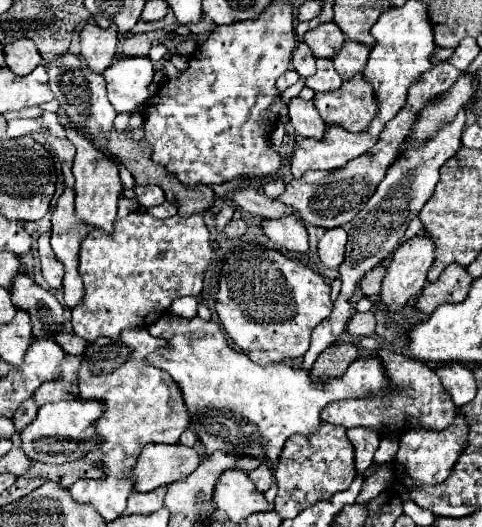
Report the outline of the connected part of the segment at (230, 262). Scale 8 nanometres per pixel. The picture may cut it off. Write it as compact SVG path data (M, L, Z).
M242 241L232 253L226 255L224 265L218 275L218 293L216 293L216 315L230 335L230 339L240 347L258 365L278 363L294 357L302 357L310 347L312 329L332 313L330 285L320 273L310 269L304 261L292 259L280 251L262 247L258 243Z

